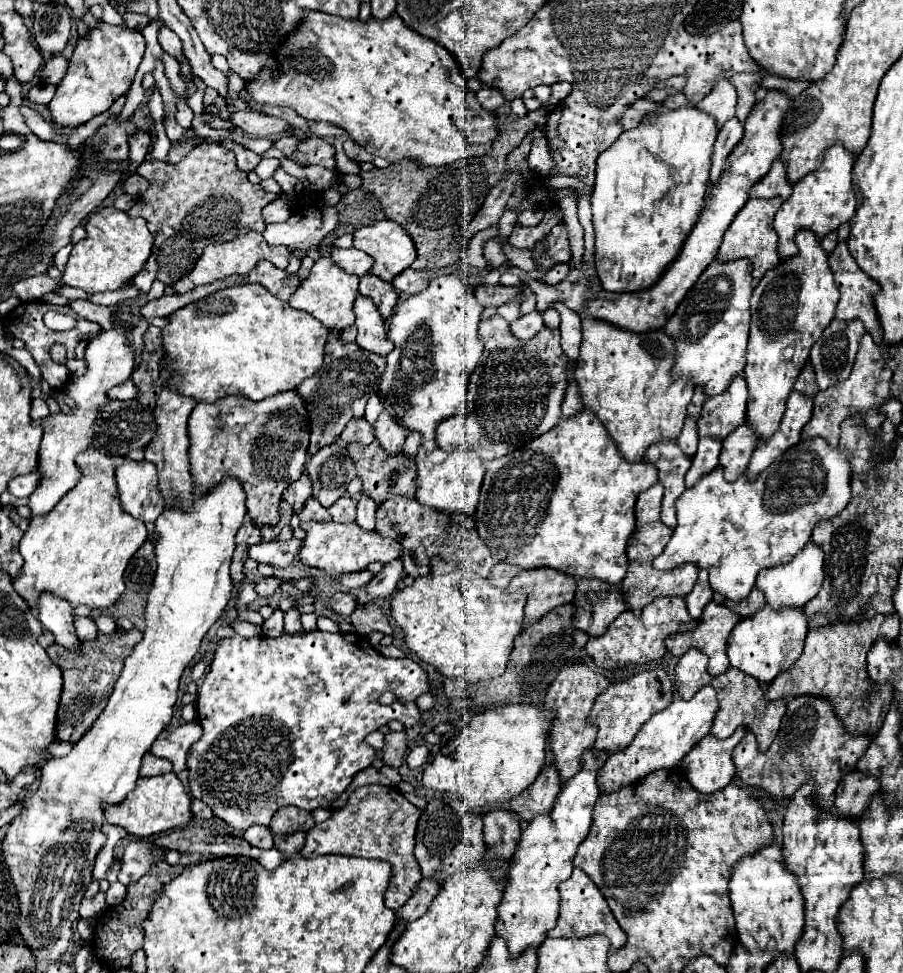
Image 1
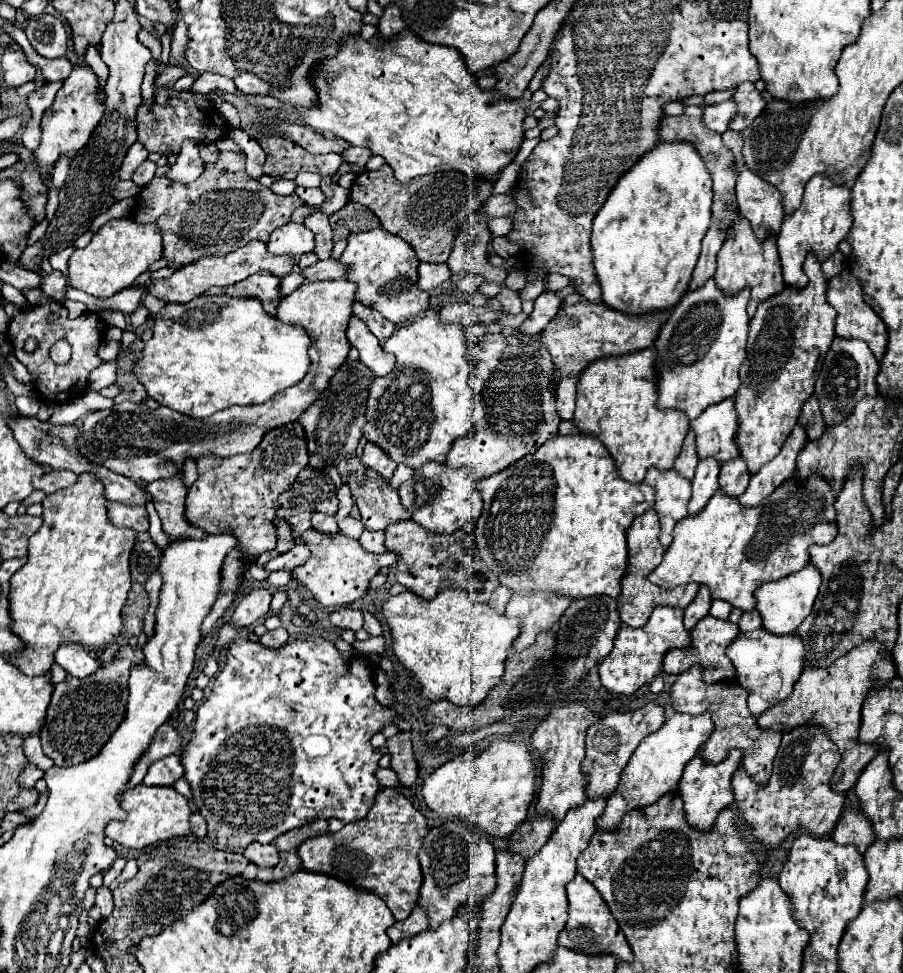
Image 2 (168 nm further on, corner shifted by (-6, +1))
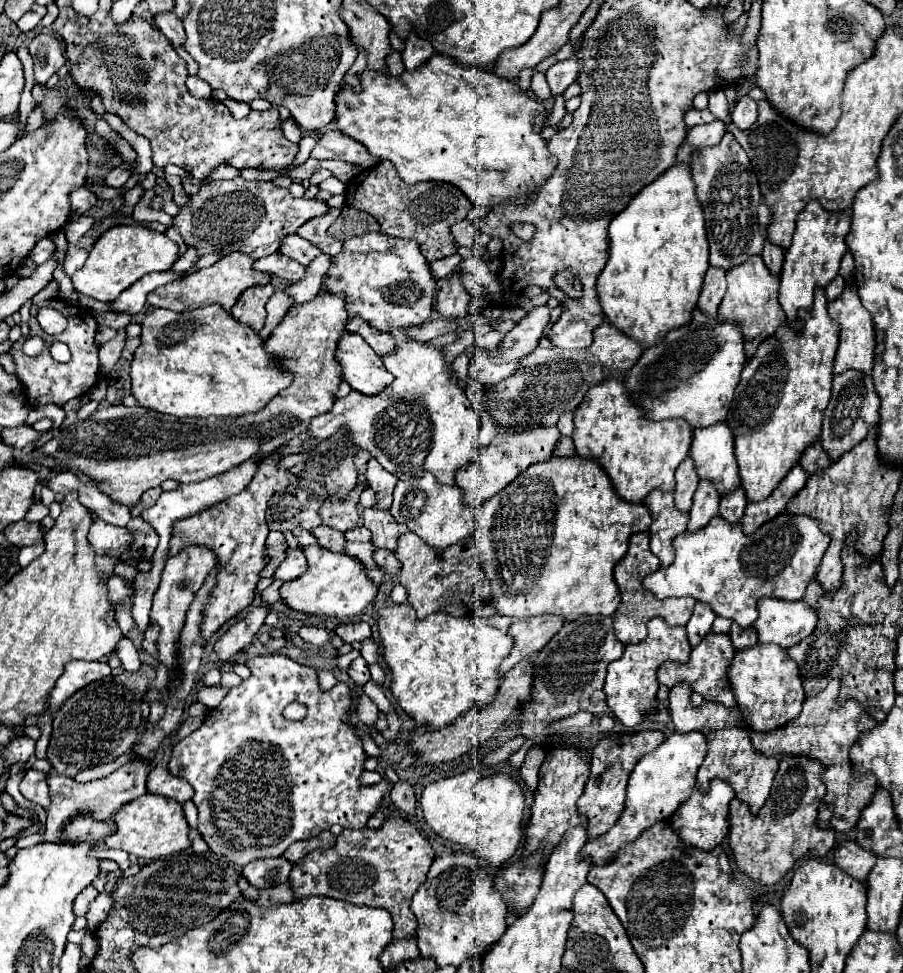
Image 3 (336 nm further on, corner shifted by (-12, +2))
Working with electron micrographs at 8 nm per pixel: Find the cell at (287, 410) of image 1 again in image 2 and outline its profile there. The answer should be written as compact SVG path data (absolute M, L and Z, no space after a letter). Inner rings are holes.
M298 421L278 427L278 443L262 443L250 453L234 457L214 457L212 453L198 457L198 481L186 497L188 519L206 533L232 531L238 537L238 547L254 561L260 553L276 547L274 517L280 509L278 497L292 487L298 473L308 465L308 459L306 433Z

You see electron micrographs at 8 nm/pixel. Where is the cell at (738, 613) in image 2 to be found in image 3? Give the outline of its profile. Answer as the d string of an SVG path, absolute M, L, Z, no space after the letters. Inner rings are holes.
M732 624L730 628L730 640L732 640L732 646L734 650L742 650L742 648L750 648L756 644L756 636L754 636L754 630L748 628L748 630L742 630L738 628L738 624Z

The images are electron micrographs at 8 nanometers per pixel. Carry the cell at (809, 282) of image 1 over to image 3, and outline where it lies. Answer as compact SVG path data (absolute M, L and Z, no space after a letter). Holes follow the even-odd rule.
M816 290L812 310L802 310L798 320L804 322L802 332L794 334L788 324L778 328L774 336L760 344L754 358L748 360L726 416L734 434L740 486L748 502L760 502L770 496L822 432L838 348L838 324L830 322L824 290Z

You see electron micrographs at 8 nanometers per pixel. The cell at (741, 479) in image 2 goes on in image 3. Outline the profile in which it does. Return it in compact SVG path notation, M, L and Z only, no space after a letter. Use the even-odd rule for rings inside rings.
M742 488L726 494L722 500L720 500L720 516L722 520L730 522L730 524L736 524L740 522L740 518L744 516L744 508L746 508L746 496L742 492Z

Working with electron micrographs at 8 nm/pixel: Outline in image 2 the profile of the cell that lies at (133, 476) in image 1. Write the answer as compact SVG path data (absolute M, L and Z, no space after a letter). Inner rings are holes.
M108 503L108 517L114 525L132 527L138 533L148 531L148 511L140 505L126 505L126 503Z

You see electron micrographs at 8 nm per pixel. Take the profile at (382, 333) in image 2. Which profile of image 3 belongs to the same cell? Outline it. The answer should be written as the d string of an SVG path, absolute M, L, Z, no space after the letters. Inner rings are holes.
M352 320L346 324L348 332L358 332L378 356L386 356L396 350L396 340L386 332L374 332L364 320Z

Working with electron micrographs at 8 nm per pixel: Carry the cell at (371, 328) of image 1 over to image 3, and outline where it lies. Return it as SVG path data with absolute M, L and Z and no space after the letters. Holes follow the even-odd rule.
M344 332L338 342L336 360L342 368L342 380L364 396L380 394L394 382L392 374L384 368L382 358L358 334Z

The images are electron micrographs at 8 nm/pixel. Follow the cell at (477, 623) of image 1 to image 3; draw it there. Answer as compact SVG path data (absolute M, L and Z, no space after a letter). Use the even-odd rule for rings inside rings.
M394 604L380 612L378 634L382 644L382 658L390 670L390 692L416 726L446 728L460 714L472 706L486 706L498 692L498 666L512 650L512 636L488 626L476 624L470 618L454 618L444 614L430 614L424 620L414 616L408 604Z

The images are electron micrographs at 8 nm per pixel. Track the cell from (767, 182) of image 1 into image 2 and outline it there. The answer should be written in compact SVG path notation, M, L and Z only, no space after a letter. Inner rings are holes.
M744 169L736 181L736 199L740 207L740 215L746 217L756 229L756 237L768 237L768 233L780 231L780 221L784 217L784 205L780 191L752 173Z

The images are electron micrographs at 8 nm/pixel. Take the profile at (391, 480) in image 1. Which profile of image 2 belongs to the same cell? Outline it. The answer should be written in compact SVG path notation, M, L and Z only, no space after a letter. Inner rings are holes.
M366 469L364 483L358 483L356 475L350 475L348 487L352 489L352 497L366 529L384 531L386 525L396 519L410 519L410 511L400 503L398 489L394 489L390 481L374 469Z

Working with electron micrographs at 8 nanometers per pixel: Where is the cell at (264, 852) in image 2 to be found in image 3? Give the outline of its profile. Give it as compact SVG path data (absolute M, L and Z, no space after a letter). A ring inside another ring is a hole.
M266 858L266 860L254 860L252 864L242 868L242 876L250 882L250 886L258 890L274 888L288 880L288 874L292 870L292 864L284 858Z

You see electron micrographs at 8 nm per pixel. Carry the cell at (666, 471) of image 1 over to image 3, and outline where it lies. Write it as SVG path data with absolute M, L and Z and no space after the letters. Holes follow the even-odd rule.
M650 492L644 500L650 510L650 552L658 556L660 566L668 568L674 562L672 540L686 530L688 512L680 512L674 506L672 492Z

